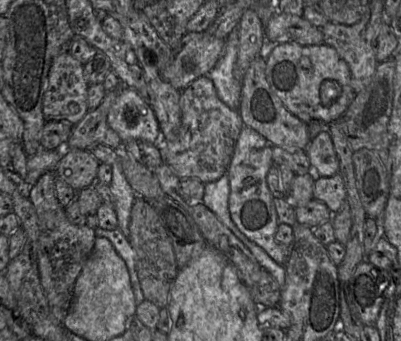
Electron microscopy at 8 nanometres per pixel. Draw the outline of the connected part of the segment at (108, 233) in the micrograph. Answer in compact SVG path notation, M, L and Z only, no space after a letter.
M97 225L95 228L95 233L97 237L103 236L108 238L114 245L118 254L126 262L130 274L131 284L135 294L135 301L137 305L139 305L142 301L145 300L145 296L138 277L136 265L136 252L133 248L132 242L121 231L120 228L104 229Z

